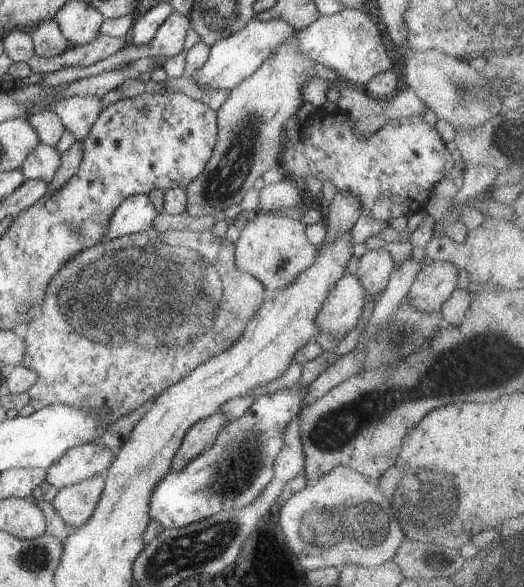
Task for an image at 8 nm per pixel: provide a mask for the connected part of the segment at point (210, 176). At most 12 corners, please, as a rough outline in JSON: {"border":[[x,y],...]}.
{"border":[[297,33],[217,110],[216,143],[186,213],[240,204],[280,165],[282,126],[311,77]]}

